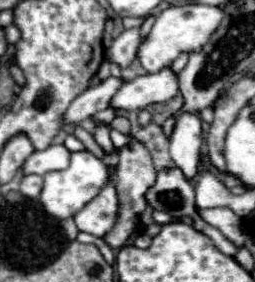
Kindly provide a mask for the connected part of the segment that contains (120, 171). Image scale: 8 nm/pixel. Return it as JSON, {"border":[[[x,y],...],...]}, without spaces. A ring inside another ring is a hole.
{"border":[[[130,138],[130,144],[120,148],[118,150],[118,166],[116,166],[116,172],[114,172],[114,184],[116,184],[116,190],[118,190],[118,200],[120,200],[120,208],[118,208],[118,220],[116,220],[116,226],[104,236],[104,240],[112,246],[112,248],[122,248],[128,240],[128,236],[134,232],[136,228],[136,220],[140,216],[140,212],[144,210],[146,206],[146,190],[154,184],[156,180],[156,168],[152,164],[152,158],[150,158],[150,152],[146,150],[146,146],[136,140],[136,138]]]}

